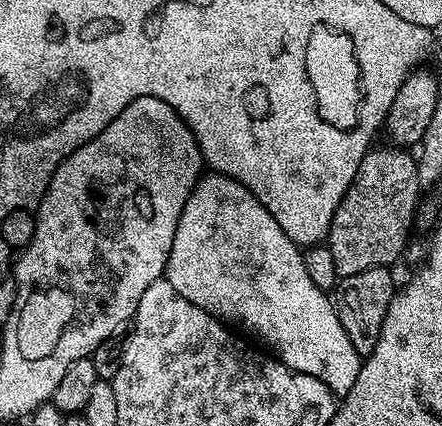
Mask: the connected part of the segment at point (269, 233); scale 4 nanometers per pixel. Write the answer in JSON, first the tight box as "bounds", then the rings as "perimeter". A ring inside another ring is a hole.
{"bounds":[164,172,363,399],"perimeter":[[[210,172],[198,181],[179,215],[164,280],[169,281],[183,299],[191,299],[195,307],[222,322],[242,325],[247,332],[254,333],[269,348],[266,350],[288,369],[302,378],[314,377],[322,381],[334,393],[334,398],[340,399],[351,391],[363,358],[351,347],[351,339],[347,339],[347,331],[343,331],[343,323],[339,323],[336,304],[330,294],[328,297],[313,282],[309,265],[301,253],[304,252],[247,186],[221,173]]]}

